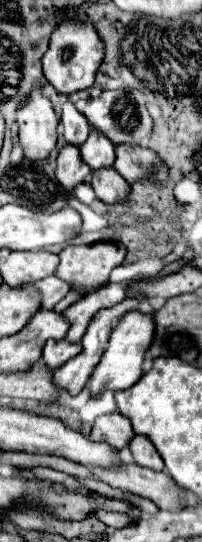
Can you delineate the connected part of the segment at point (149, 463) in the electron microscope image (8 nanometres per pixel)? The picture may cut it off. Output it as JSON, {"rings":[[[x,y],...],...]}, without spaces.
{"rings":[[[134,436],[134,442],[130,442],[130,452],[138,466],[144,466],[156,472],[164,470],[164,460],[158,456],[156,448],[144,436]]]}

